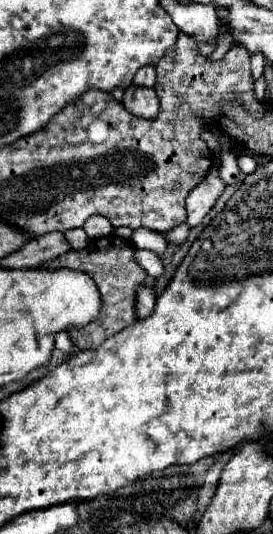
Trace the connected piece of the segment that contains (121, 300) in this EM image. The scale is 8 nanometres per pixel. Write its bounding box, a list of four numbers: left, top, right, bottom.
[41,235,147,349]

